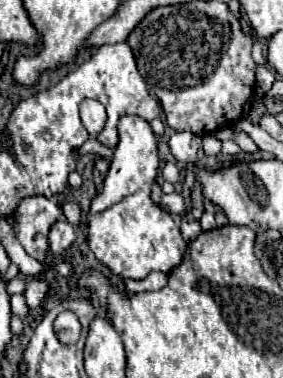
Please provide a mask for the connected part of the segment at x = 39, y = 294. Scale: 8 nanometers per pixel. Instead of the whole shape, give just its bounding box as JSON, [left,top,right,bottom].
[24,277,48,317]

